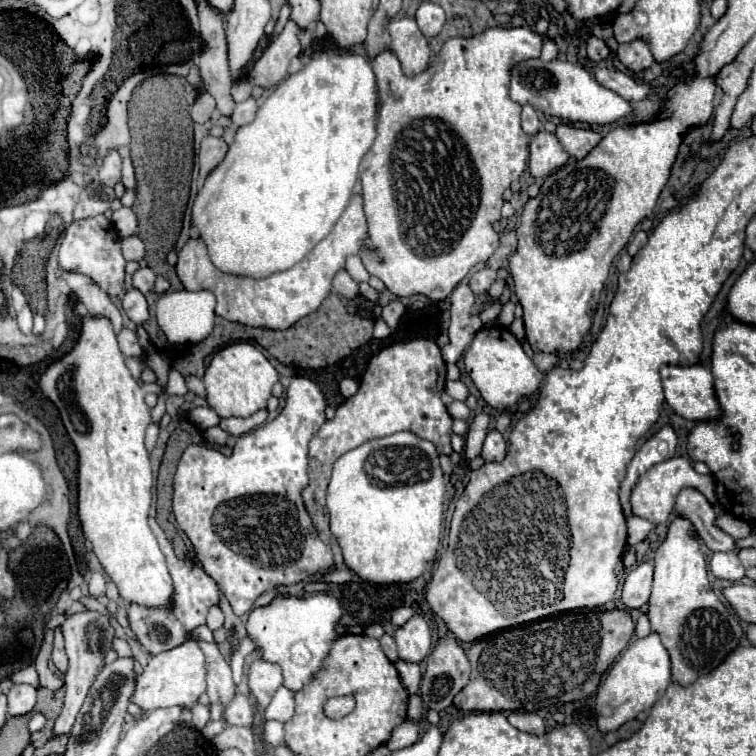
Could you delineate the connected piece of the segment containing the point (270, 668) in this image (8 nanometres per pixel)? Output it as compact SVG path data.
M256 658L248 670L248 688L258 706L268 706L274 692L282 686L282 668L278 664Z

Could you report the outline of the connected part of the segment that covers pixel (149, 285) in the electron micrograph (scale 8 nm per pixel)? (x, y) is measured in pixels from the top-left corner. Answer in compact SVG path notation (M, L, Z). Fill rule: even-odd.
M138 268L132 276L134 288L138 288L142 294L150 292L154 288L154 282L156 282L156 274L150 268Z

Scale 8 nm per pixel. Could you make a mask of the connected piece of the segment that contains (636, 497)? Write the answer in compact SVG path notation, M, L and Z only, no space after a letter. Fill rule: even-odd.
M670 458L666 462L660 462L660 464L654 464L634 486L632 494L630 494L630 506L632 506L632 514L634 516L640 516L640 518L646 518L650 522L656 522L656 524L662 524L668 520L670 512L674 510L674 498L676 494L686 488L686 486L692 486L696 490L700 490L710 502L716 502L716 494L714 494L714 480L712 476L702 476L702 474L696 474L694 468L690 466L690 462L686 458Z

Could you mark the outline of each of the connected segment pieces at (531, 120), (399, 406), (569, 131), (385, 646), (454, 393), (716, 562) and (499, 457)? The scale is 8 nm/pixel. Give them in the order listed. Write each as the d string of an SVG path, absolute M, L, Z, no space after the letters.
M532 106L522 108L522 128L526 134L536 134L540 130L540 120Z
M410 340L380 350L368 364L360 390L338 406L334 420L324 422L318 434L310 440L310 490L316 508L326 514L326 486L332 464L348 450L366 440L382 438L400 430L412 430L420 438L430 440L440 454L452 454L452 416L444 408L440 394L444 392L446 364L434 340Z
M558 124L556 136L566 148L566 152L578 160L584 158L602 140L602 136L590 128L576 128L576 126L566 126L566 124Z
M384 634L384 636L380 638L380 646L382 646L382 650L386 652L386 656L388 656L392 662L396 662L396 658L398 658L396 642L394 642L394 638L392 638L390 634Z
M448 380L446 382L446 392L454 398L454 400L466 400L466 396L468 396L468 388L460 382L460 380Z
M714 552L710 560L710 570L716 578L728 582L738 582L746 574L742 562L738 560L738 554L730 554L730 552Z
M490 430L486 440L484 440L484 448L482 448L482 458L486 462L502 462L506 456L506 442L504 436L498 430Z

